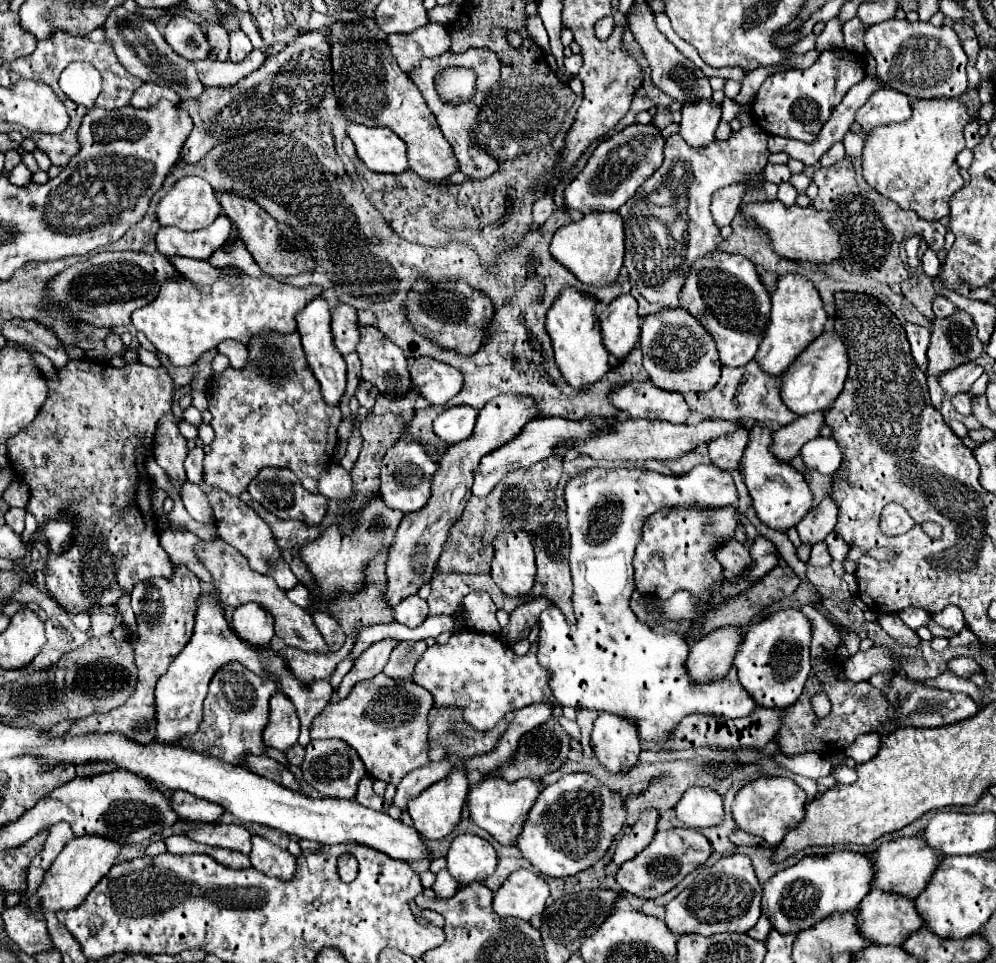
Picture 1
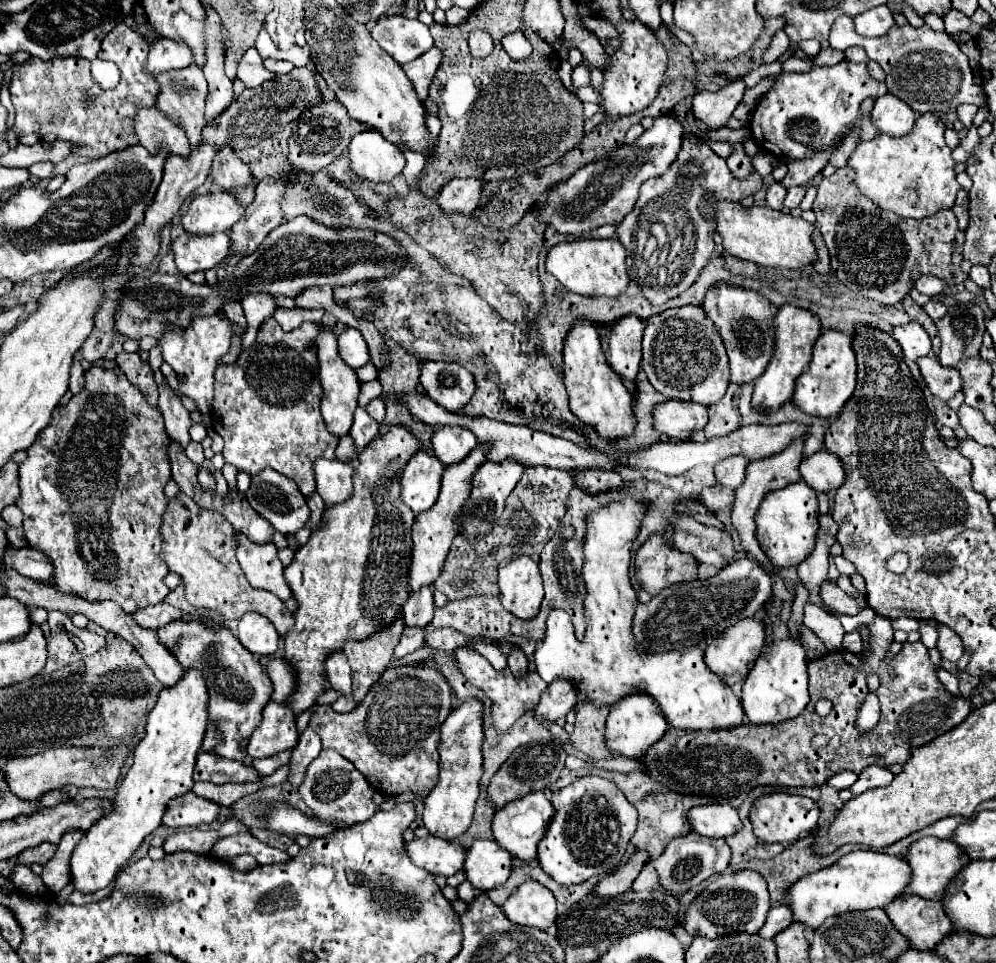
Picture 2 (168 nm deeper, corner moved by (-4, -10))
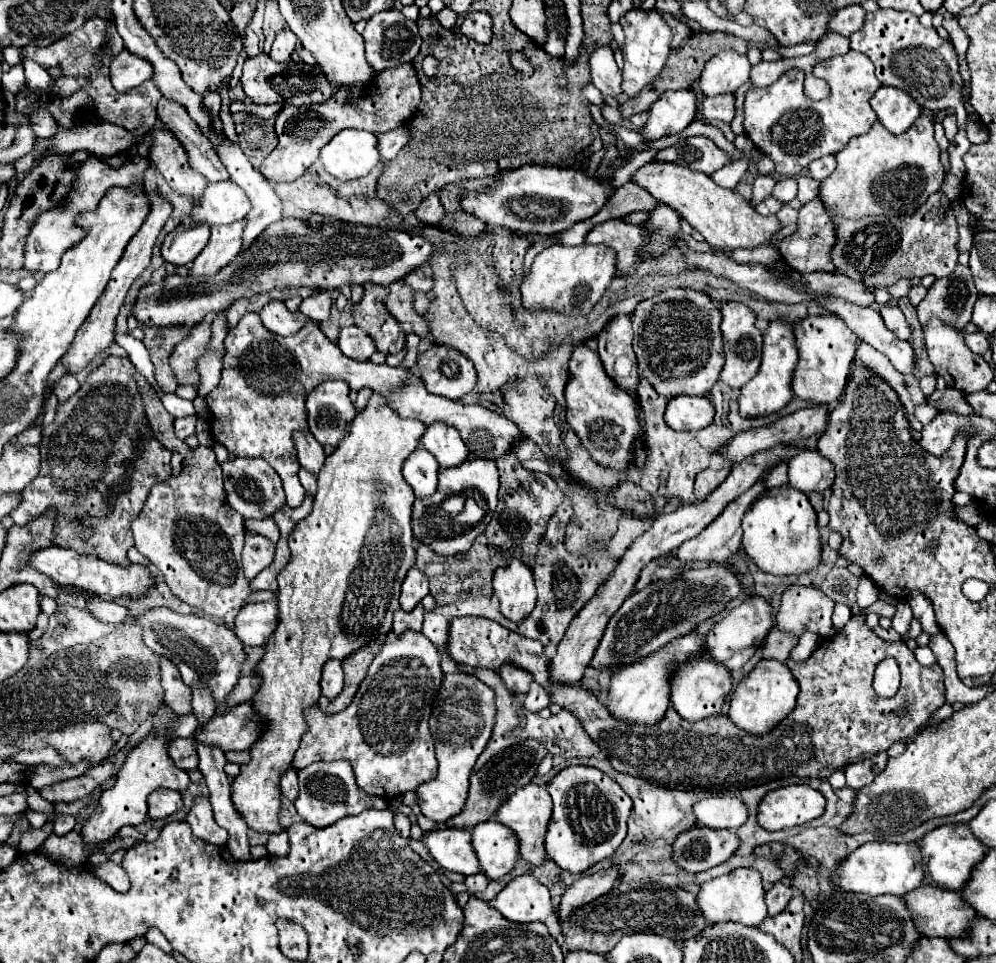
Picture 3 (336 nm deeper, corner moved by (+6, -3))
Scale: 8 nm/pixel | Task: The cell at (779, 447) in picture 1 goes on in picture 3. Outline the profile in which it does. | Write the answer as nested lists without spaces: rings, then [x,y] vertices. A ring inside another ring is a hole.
[[[760,479],[760,481],[756,481],[748,491],[744,491],[738,499],[730,501],[730,503],[726,505],[726,509],[724,509],[702,533],[698,533],[696,537],[692,537],[692,539],[688,539],[686,543],[682,543],[682,547],[678,547],[678,551],[676,551],[678,559],[682,559],[682,561],[696,561],[696,559],[698,559],[698,561],[726,561],[728,557],[736,555],[738,549],[742,547],[742,527],[740,527],[740,521],[742,521],[746,509],[748,509],[764,491],[766,491],[766,485],[764,485],[764,479]]]

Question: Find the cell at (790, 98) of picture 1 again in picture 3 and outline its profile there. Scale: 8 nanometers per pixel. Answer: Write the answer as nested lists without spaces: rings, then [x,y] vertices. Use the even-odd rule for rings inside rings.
[[[848,51],[846,55],[838,55],[832,59],[824,59],[814,65],[812,73],[820,79],[824,79],[830,85],[830,95],[822,101],[812,101],[804,95],[802,83],[804,83],[804,71],[802,69],[788,69],[776,83],[764,89],[750,89],[746,93],[744,101],[744,131],[754,141],[754,145],[776,163],[776,173],[800,173],[804,167],[808,167],[810,161],[820,159],[830,153],[842,151],[852,137],[864,135],[870,131],[870,127],[876,121],[876,113],[870,107],[870,97],[876,93],[876,89],[882,85],[874,75],[874,65],[868,55],[862,55],[858,51]]]

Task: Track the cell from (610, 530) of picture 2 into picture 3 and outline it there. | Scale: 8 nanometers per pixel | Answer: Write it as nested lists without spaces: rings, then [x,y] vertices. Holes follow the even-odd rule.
[[[692,657],[674,667],[674,673],[670,679],[670,703],[682,719],[694,723],[712,715],[720,715],[730,689],[732,689],[732,677],[726,667],[722,667],[720,663],[714,663],[712,659]]]

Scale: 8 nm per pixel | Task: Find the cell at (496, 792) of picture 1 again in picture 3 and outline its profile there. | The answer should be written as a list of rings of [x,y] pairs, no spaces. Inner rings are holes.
[[[528,783],[526,787],[520,787],[498,811],[496,811],[496,819],[506,825],[508,829],[514,831],[514,835],[518,837],[520,843],[520,857],[526,859],[528,863],[544,863],[546,859],[546,851],[544,851],[544,835],[546,835],[546,827],[552,815],[552,799],[550,793],[534,783]]]

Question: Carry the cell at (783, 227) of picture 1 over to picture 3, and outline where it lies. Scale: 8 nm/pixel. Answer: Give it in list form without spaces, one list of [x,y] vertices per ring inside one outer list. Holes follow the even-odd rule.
[[[646,163],[640,167],[632,181],[644,187],[654,199],[678,209],[682,217],[702,233],[702,237],[720,249],[756,249],[760,245],[770,243],[780,231],[782,223],[776,215],[760,215],[750,201],[738,195],[732,189],[724,189],[716,185],[708,175],[684,169],[672,163]]]

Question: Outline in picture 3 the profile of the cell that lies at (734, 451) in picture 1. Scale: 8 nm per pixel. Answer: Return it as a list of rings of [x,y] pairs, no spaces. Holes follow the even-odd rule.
[[[724,467],[720,471],[714,471],[714,469],[704,469],[696,475],[696,485],[694,485],[694,493],[698,495],[698,499],[704,499],[706,495],[710,495],[726,477],[728,477],[730,469]]]

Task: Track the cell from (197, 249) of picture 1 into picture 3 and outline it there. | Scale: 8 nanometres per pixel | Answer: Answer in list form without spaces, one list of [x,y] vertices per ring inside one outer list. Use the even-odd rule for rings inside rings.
[[[192,225],[184,231],[172,231],[162,243],[162,257],[164,261],[178,267],[188,265],[198,257],[198,253],[202,253],[208,239],[210,227],[206,225]]]

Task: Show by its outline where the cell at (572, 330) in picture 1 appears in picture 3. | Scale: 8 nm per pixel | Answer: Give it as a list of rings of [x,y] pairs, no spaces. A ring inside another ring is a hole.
[[[576,343],[570,357],[570,379],[564,389],[566,395],[566,421],[580,437],[582,445],[590,451],[596,463],[610,469],[626,469],[634,455],[636,441],[642,435],[642,427],[636,413],[636,399],[620,389],[604,371],[598,353],[588,349],[586,343]]]

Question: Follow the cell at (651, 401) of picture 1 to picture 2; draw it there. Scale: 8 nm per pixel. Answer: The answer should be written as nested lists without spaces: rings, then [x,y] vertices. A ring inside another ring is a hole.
[[[666,400],[654,408],[654,426],[668,438],[688,440],[708,424],[708,408],[694,402]]]

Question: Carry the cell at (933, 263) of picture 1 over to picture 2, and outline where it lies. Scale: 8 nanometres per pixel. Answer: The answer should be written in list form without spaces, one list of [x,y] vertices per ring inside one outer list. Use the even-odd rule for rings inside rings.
[[[920,276],[916,282],[914,282],[914,288],[920,292],[920,294],[926,294],[926,296],[932,296],[932,294],[942,294],[942,290],[948,286],[948,282],[936,278],[936,276]]]

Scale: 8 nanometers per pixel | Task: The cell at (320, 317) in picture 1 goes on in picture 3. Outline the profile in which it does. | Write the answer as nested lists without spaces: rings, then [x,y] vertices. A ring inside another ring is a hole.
[[[324,381],[308,395],[306,399],[308,427],[320,445],[338,445],[340,439],[346,435],[350,421],[358,413],[356,407],[350,403],[348,393],[350,393],[350,387],[344,381]]]

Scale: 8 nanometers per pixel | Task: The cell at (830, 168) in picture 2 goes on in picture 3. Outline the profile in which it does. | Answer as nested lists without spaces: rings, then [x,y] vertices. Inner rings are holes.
[[[826,155],[822,159],[816,159],[814,163],[810,163],[808,167],[808,173],[812,179],[816,181],[824,181],[836,167],[836,155]]]

